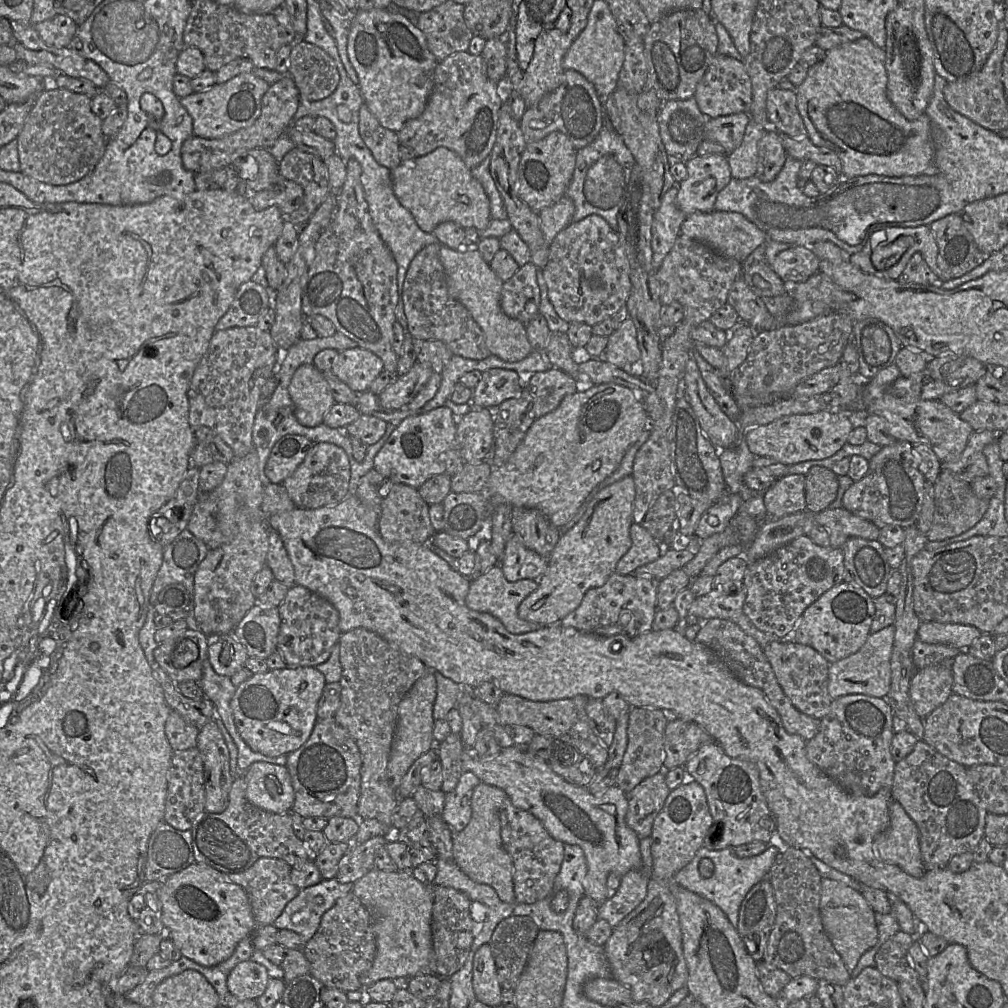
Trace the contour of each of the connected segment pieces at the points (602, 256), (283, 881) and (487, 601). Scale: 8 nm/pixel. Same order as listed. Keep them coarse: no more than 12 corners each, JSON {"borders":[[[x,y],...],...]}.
{"borders":[[[596,214],[550,243],[542,274],[568,323],[611,319],[631,293],[619,233]],[[259,858],[225,879],[245,891],[259,925],[273,925],[298,893],[292,867]],[[499,564],[471,579],[466,606],[512,634],[541,624],[518,616],[538,581],[509,582]]]}

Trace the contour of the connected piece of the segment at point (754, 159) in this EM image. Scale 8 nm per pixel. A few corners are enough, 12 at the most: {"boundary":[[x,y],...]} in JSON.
{"boundary":[[750,118],[741,144],[727,155],[732,178],[755,176],[766,129]]}

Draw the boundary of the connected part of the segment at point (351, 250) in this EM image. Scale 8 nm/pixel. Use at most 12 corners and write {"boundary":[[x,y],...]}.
{"boundary":[[346,162],[305,275],[322,315],[394,375],[397,263]]}

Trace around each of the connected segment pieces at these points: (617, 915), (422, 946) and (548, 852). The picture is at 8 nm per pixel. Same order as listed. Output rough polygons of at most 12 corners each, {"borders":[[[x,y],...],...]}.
{"borders":[[[650,836],[639,841],[642,867],[624,874],[598,919],[617,927],[647,895]],[[372,869],[354,883],[377,951],[360,976],[435,974],[433,885]],[[500,806],[517,904],[552,896],[564,858],[530,812]]]}

